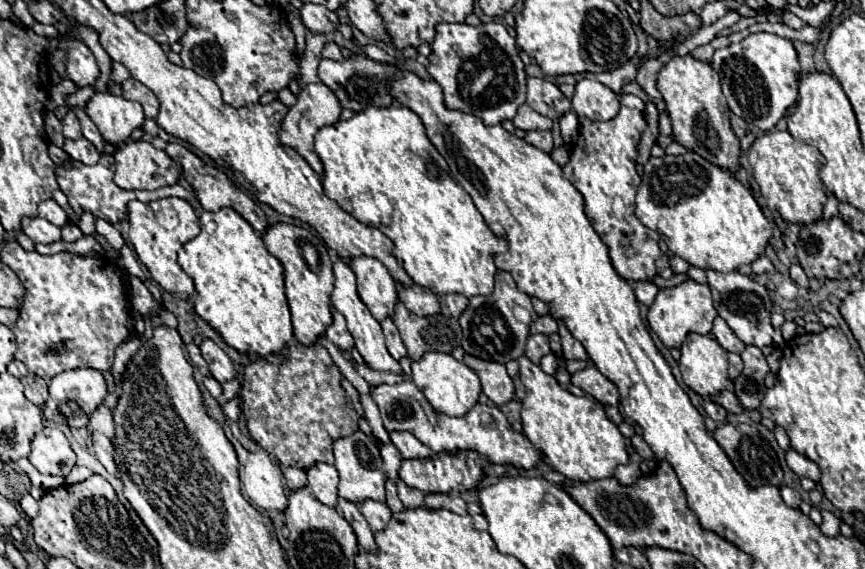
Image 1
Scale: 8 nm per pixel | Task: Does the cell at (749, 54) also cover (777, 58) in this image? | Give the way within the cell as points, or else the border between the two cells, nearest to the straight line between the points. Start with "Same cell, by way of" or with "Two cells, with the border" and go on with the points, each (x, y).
Same cell, by way of (759, 60)

